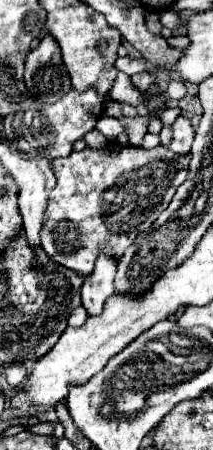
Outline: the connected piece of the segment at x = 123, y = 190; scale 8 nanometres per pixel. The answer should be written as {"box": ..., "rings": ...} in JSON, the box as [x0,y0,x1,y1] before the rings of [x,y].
{"box":[40,145,192,275],"rings":[[[108,145],[108,149],[84,149],[72,151],[64,159],[54,159],[50,163],[56,185],[50,193],[48,207],[44,211],[42,231],[40,231],[40,245],[42,249],[60,265],[68,269],[76,269],[82,275],[90,275],[94,269],[94,261],[102,249],[112,253],[116,259],[122,257],[124,249],[134,241],[140,231],[148,231],[158,215],[170,205],[176,189],[188,177],[188,163],[192,155],[176,155],[170,149],[158,145],[154,149],[132,147],[132,145]]]}

